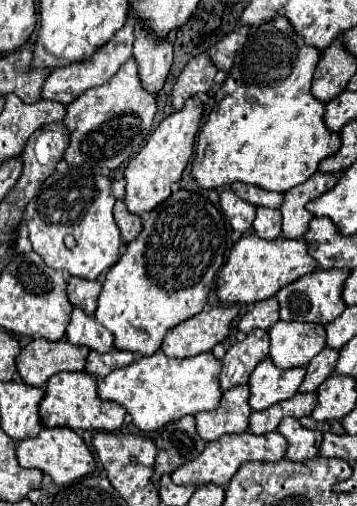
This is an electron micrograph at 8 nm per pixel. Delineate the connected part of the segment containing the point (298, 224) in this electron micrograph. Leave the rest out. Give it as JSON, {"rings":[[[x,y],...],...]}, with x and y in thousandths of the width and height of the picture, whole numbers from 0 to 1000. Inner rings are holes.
{"rings":[[[885,340],[874,352],[863,352],[863,360],[824,368],[818,375],[807,375],[807,383],[796,383],[796,399],[784,407],[796,470],[846,470],[863,458],[863,439],[874,435],[874,423],[863,423],[857,403],[902,379],[936,372],[941,360],[947,344]]]}

